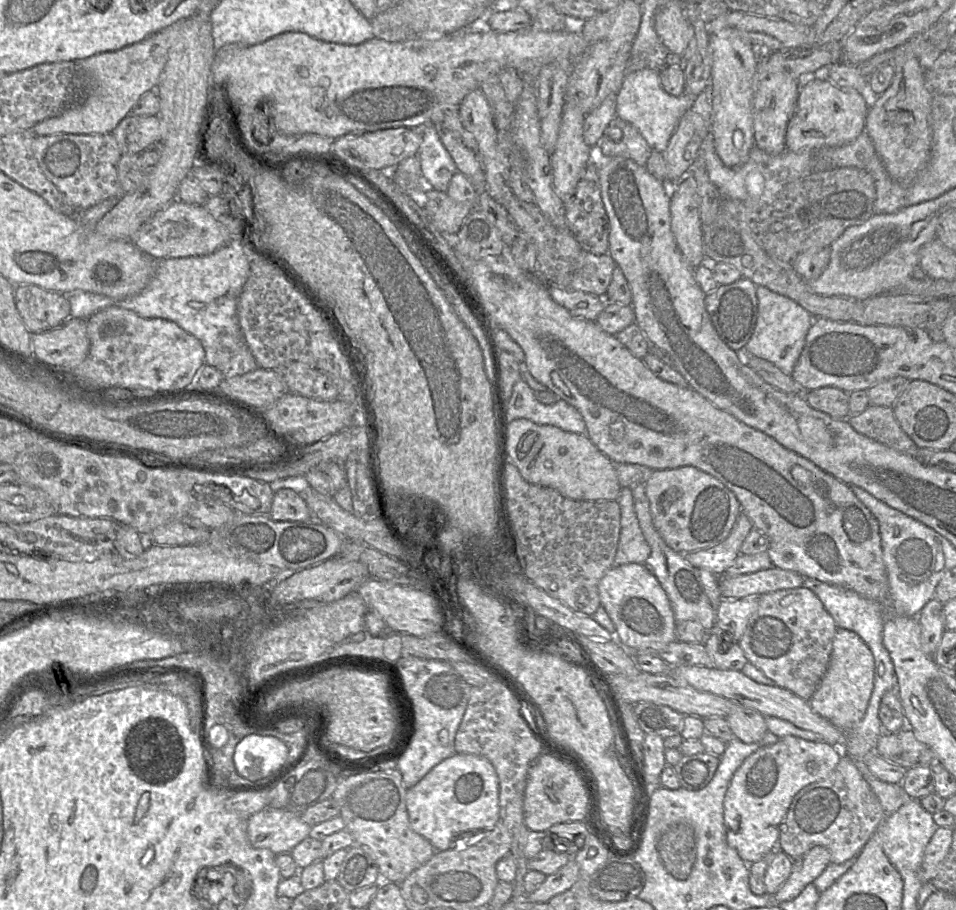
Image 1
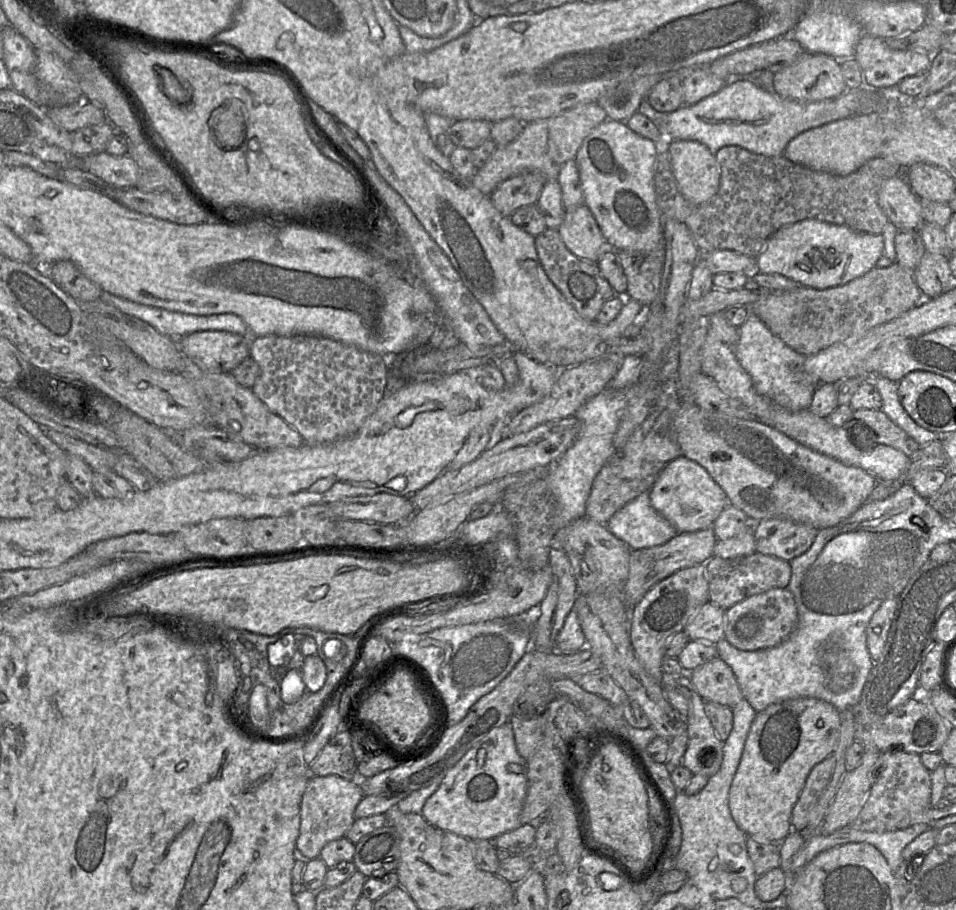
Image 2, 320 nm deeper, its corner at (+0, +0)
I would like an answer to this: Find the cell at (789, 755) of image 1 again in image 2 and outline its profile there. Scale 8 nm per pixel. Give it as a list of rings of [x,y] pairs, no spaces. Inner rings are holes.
[[[816,698],[775,703],[758,712],[729,792],[737,826],[759,843],[780,844],[792,831],[792,810],[812,768],[832,755],[840,735],[841,713]]]

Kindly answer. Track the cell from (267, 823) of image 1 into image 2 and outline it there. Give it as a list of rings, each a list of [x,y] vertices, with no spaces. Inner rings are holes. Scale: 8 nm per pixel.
[[[336,775],[312,776],[300,804],[300,828],[296,849],[308,859],[318,858],[328,842],[345,837],[355,821],[354,812],[363,797],[361,787],[352,781]]]

